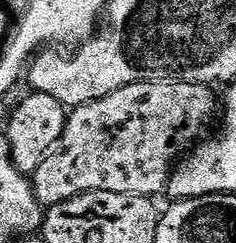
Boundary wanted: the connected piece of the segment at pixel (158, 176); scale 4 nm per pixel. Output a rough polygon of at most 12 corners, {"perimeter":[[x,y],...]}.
{"perimeter":[[136,81],[66,116],[32,177],[49,209],[158,197],[215,130],[205,83]]}

